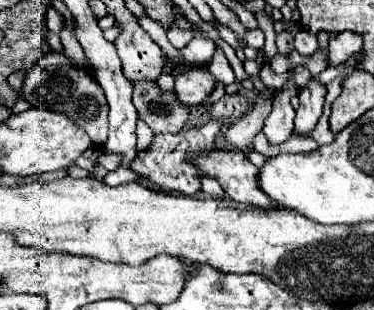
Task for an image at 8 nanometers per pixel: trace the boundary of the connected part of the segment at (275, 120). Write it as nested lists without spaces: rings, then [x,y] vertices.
[[[289,79],[279,93],[275,95],[273,101],[273,111],[269,113],[269,117],[265,119],[265,127],[263,133],[267,135],[267,139],[273,145],[279,145],[283,141],[287,141],[291,137],[293,131],[293,119],[295,119],[295,109],[291,107],[291,95],[297,95],[297,85],[293,83],[293,79]]]

